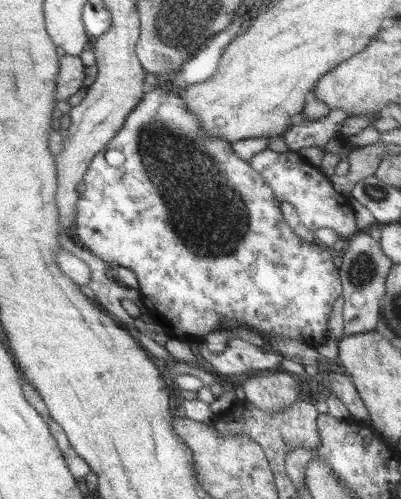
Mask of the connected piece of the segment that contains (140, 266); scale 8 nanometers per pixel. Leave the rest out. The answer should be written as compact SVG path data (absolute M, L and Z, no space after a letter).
M153 86L146 90L145 99L141 104L130 112L126 119L125 126L114 136L109 143L110 150L118 150L125 156L124 163L120 166L111 166L105 161L104 151L98 153L89 164L89 170L86 171L84 178L84 193L80 195L77 202L77 218L72 234L74 238L80 240L90 252L100 256L104 262L116 262L116 264L125 266L133 270L137 276L141 295L141 301L146 305L146 313L154 320L156 325L160 325L178 340L186 341L191 345L201 342L208 332L222 331L220 318L232 319L242 325L248 325L250 330L259 332L263 337L282 336L300 340L317 348L324 342L324 330L328 316L332 312L332 304L336 298L343 292L340 284L340 272L332 260L332 254L324 250L324 246L316 246L316 243L302 240L297 235L294 228L285 220L284 214L280 214L280 202L273 192L272 186L260 172L253 168L250 162L238 158L234 154L232 142L224 138L214 138L206 136L202 130L202 124L198 122L198 116L194 116L189 110L189 106L182 104L178 96L172 96L170 92L158 90L158 86Z

